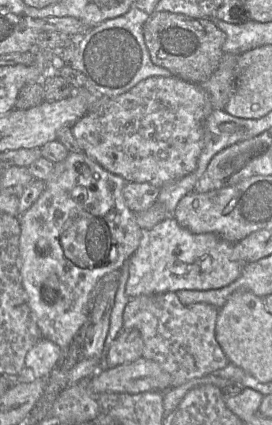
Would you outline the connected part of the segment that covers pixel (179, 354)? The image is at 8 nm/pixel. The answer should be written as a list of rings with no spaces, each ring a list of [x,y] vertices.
[[[175,292],[147,294],[127,303],[123,327],[140,332],[144,343],[142,358],[158,363],[170,374],[172,387],[178,387],[230,363],[215,335],[218,312],[219,309],[209,303],[183,305]]]

